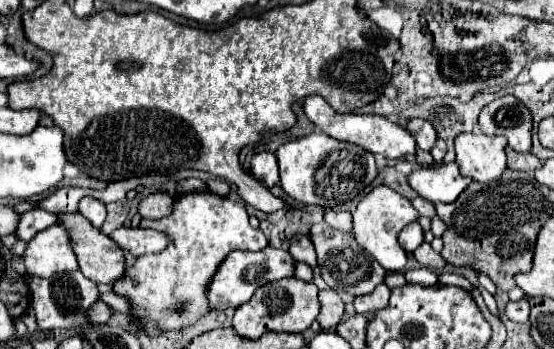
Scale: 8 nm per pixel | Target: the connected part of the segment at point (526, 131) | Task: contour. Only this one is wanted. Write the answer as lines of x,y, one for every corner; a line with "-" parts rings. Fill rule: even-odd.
512,95
488,103
480,113
478,125
486,135
504,135
518,153
532,149
532,113

